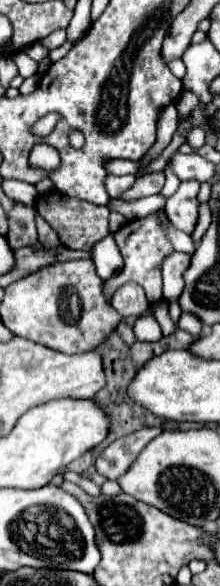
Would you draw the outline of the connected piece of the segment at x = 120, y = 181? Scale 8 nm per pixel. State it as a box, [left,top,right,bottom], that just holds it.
[104,174,134,196]

